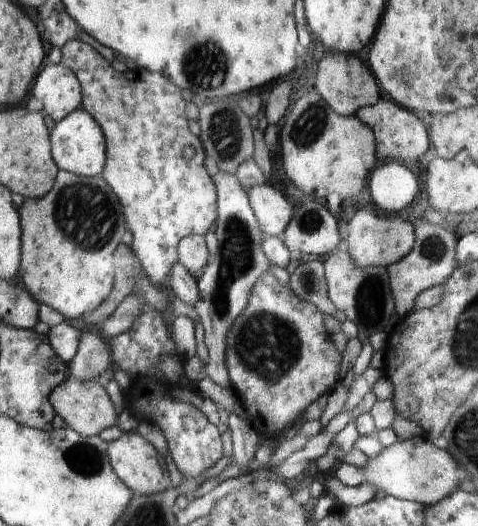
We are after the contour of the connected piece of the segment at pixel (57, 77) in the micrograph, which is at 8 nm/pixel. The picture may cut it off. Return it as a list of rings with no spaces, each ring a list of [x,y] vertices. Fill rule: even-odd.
[[[46,63],[34,79],[33,96],[43,104],[47,118],[59,122],[82,106],[82,88],[74,72],[63,65]]]

